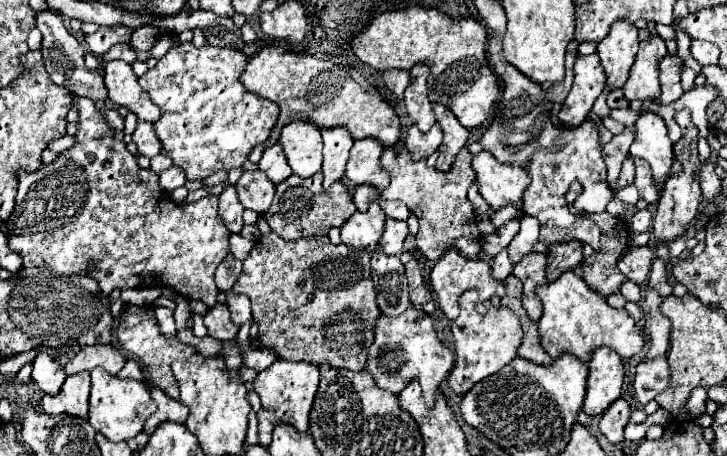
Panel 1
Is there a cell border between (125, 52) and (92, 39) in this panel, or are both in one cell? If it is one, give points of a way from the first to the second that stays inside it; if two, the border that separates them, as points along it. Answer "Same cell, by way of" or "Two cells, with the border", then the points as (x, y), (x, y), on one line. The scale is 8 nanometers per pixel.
Two cells, with the border (101, 58), (113, 46), (115, 46), (115, 44), (129, 43)

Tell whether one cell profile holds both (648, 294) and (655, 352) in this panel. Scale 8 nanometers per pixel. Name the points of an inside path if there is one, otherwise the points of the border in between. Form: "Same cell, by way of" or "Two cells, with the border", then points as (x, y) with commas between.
Same cell, by way of (654, 323)

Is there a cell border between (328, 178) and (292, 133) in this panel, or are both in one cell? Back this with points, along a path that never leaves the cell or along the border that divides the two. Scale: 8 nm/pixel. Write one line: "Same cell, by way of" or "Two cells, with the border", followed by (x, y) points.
Two cells, with the border (321, 129), (321, 136), (324, 144), (322, 149), (323, 163), (321, 171)

